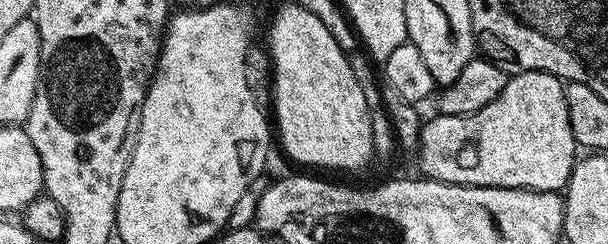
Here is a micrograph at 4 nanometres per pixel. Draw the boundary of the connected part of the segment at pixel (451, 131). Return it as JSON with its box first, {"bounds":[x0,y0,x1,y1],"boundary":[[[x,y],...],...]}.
{"bounds":[416,70,579,192],"boundary":[[[522,70],[514,73],[509,79],[507,88],[487,104],[479,112],[471,116],[447,116],[437,114],[433,119],[426,121],[421,127],[420,146],[416,150],[416,157],[421,157],[420,173],[426,178],[433,178],[436,182],[449,182],[453,186],[498,186],[499,188],[511,188],[512,190],[552,190],[554,192],[564,191],[569,185],[569,177],[573,171],[573,163],[578,161],[579,147],[575,136],[571,132],[571,120],[567,116],[567,100],[565,99],[565,87],[562,79],[555,77],[547,72],[538,70]]]}

